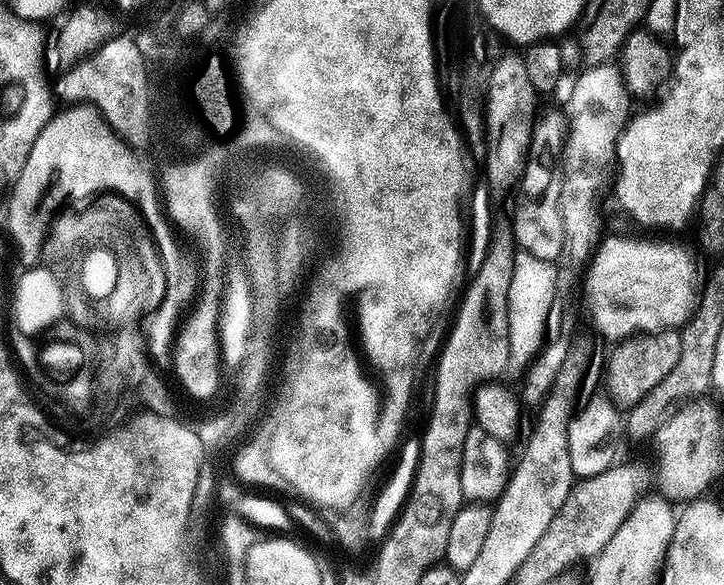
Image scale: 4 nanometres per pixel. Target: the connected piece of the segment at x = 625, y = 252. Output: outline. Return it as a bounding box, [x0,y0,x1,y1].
[584,235,698,342]

